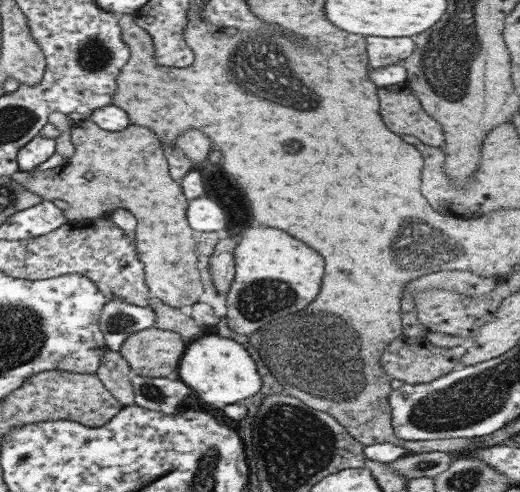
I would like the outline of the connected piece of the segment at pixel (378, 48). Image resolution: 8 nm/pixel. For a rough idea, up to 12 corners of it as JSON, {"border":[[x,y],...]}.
{"border":[[366,36],[373,69],[402,63],[412,55],[410,36]]}

